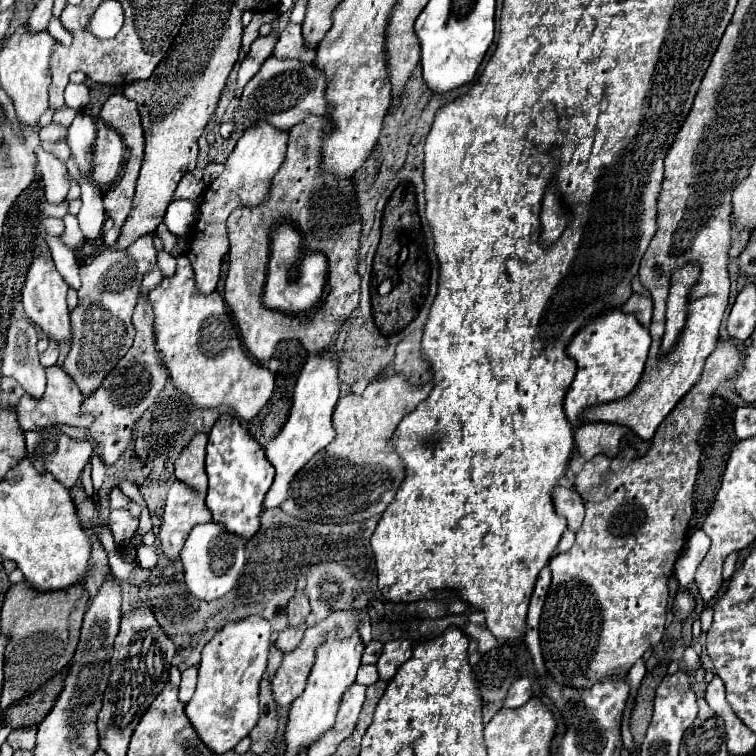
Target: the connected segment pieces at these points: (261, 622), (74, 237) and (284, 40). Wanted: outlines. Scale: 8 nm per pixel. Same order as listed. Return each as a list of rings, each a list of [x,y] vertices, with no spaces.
[[[248,616],[224,626],[202,650],[196,692],[184,712],[188,720],[192,720],[190,724],[198,738],[214,754],[232,750],[258,722],[258,688],[268,664],[268,650],[272,644],[270,634],[268,620]]]
[[[66,214],[64,216],[64,234],[62,234],[64,242],[84,242],[84,236],[76,224],[76,218]]]
[[[288,24],[284,32],[280,34],[280,40],[274,48],[276,58],[296,58],[296,60],[308,60],[314,62],[316,48],[310,48],[304,44],[302,36],[302,24]]]

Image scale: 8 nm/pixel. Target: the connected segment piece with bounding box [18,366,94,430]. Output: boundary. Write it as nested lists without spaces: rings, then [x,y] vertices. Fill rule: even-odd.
[[[58,366],[46,368],[48,376],[48,388],[44,398],[32,400],[30,396],[22,396],[18,402],[18,422],[22,430],[36,430],[36,428],[46,428],[46,426],[56,426],[56,424],[70,424],[70,426],[90,426],[94,422],[94,416],[84,416],[80,412],[82,406],[82,394],[74,380]]]

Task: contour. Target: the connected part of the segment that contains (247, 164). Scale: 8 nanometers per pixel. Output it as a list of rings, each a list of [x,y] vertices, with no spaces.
[[[268,122],[252,124],[244,130],[236,148],[228,156],[224,164],[224,172],[214,182],[208,184],[206,194],[200,202],[200,220],[194,228],[196,234],[192,234],[194,240],[190,248],[190,262],[196,274],[196,286],[200,292],[210,294],[216,290],[222,262],[230,250],[228,230],[226,230],[226,220],[230,212],[238,206],[256,206],[264,194],[268,196],[272,176],[278,172],[280,164],[284,162],[286,146],[288,146],[288,130],[274,128]]]

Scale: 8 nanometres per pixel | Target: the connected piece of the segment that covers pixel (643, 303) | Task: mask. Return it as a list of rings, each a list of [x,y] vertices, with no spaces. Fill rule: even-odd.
[[[632,294],[628,298],[628,302],[622,306],[622,310],[626,314],[634,314],[644,328],[650,326],[650,318],[652,318],[652,300],[650,298],[640,296],[640,294]]]

